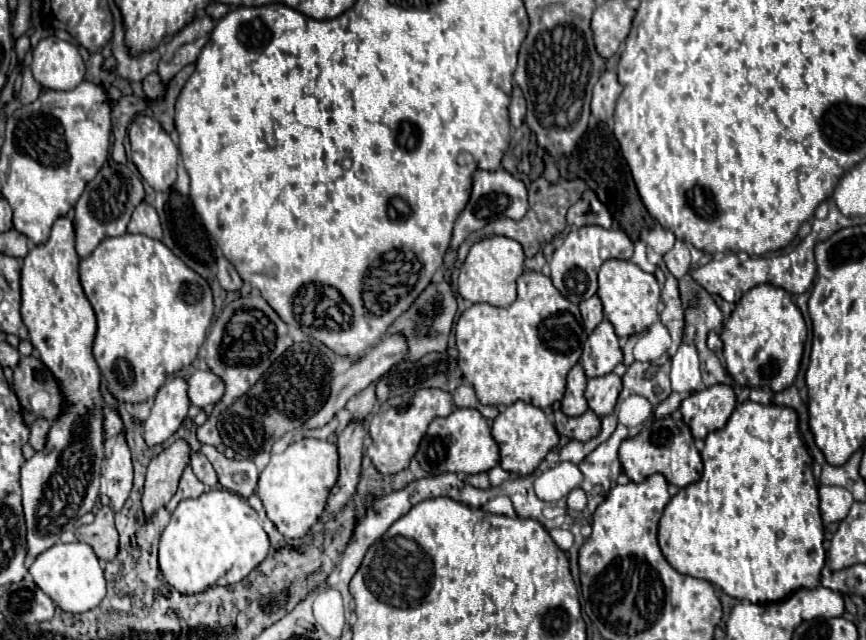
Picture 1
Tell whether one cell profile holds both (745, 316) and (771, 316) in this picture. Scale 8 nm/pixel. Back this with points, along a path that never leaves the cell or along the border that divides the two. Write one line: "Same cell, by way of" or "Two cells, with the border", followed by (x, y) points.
Same cell, by way of (756, 310)

